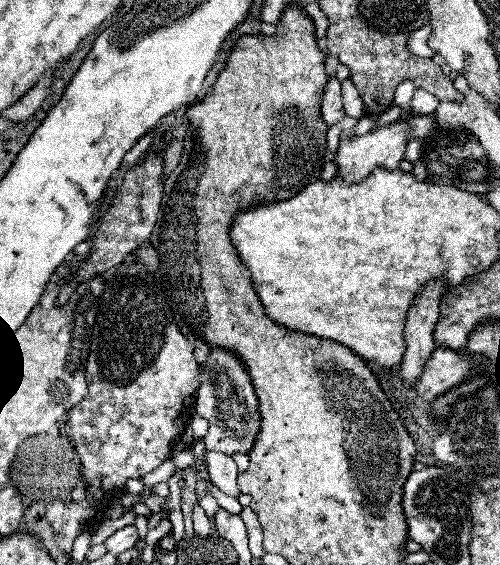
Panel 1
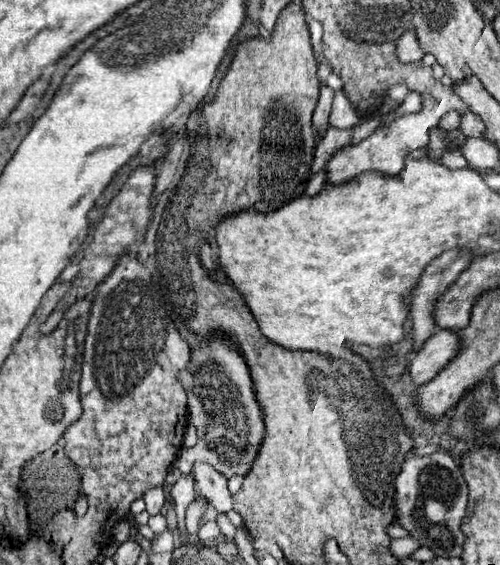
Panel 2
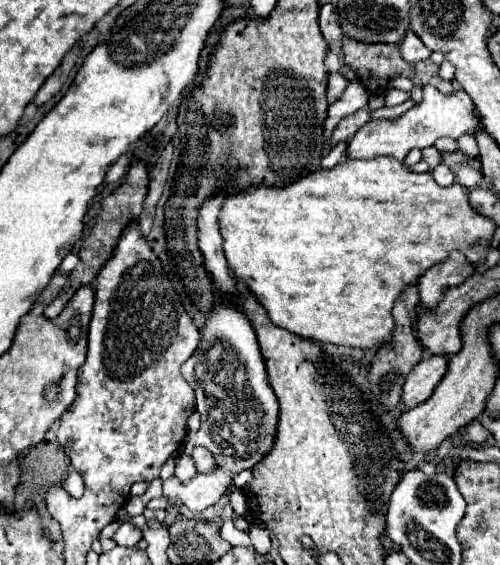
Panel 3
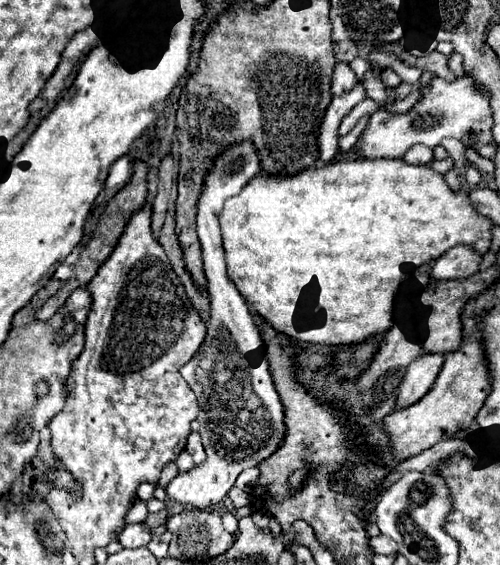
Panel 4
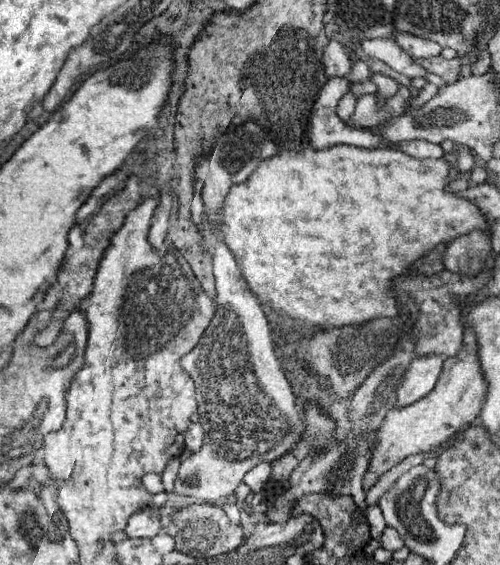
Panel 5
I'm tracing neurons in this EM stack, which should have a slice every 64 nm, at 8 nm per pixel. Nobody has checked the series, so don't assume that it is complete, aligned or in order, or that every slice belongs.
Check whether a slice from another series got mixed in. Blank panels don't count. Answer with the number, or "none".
none

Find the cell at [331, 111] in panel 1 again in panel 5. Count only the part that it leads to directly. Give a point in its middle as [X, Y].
[336, 61]

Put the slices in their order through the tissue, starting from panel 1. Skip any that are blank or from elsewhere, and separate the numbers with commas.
1, 2, 3, 4, 5

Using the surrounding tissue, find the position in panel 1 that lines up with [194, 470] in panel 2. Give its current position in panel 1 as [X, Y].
[199, 455]

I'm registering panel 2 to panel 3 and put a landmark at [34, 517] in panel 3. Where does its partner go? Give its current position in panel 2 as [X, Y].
[42, 533]

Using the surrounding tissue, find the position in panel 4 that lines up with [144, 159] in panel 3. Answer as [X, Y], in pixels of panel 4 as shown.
[149, 157]

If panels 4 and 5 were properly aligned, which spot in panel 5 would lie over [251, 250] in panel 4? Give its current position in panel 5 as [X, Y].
[260, 236]

